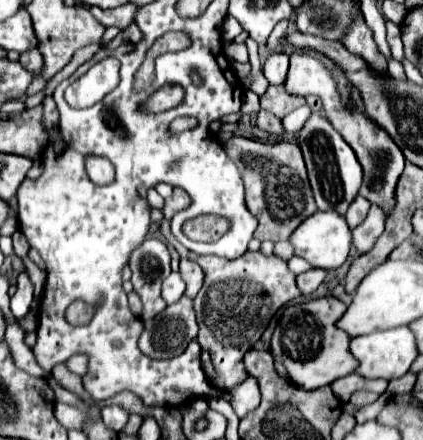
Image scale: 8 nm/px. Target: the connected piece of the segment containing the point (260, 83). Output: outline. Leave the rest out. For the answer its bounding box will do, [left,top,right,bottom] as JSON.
[245,37,269,96]

